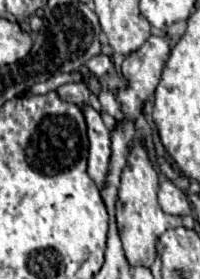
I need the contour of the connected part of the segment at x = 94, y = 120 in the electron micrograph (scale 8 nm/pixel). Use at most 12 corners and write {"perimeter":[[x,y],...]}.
{"perimeter":[[81,106],[89,136],[87,174],[103,188],[111,132],[99,112]]}

